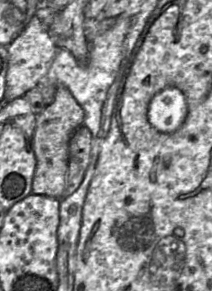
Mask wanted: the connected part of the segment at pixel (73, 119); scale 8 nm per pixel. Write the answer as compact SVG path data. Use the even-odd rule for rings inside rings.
M58 85L55 100L36 116L33 151L36 170L32 181L32 194L61 199L68 173L69 141L76 129L84 124L85 111L69 89Z

